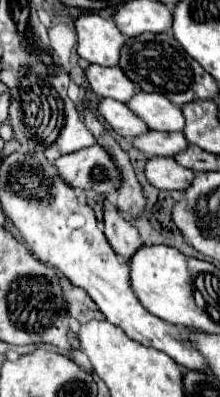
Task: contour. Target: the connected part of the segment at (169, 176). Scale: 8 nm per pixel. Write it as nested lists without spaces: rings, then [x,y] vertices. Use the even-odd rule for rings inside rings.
[[[149,158],[145,164],[145,178],[159,190],[185,190],[195,174],[179,166],[173,158]]]

